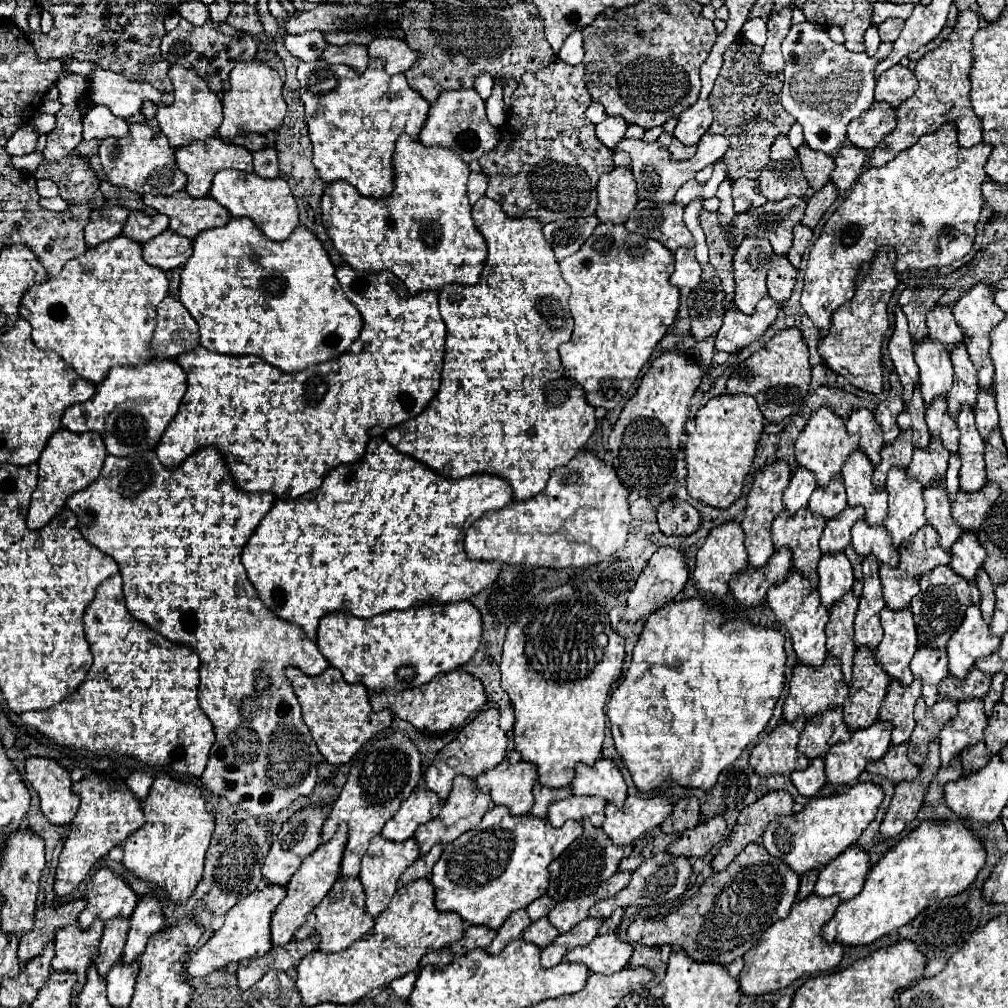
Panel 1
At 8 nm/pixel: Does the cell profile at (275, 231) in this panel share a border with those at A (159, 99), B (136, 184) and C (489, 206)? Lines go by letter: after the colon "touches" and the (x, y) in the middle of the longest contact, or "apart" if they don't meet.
A: apart
B: apart
C: apart

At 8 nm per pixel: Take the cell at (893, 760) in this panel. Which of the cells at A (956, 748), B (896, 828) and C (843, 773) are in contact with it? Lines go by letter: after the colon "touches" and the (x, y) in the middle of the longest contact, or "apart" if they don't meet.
A: apart
B: touches (909, 780)
C: touches (876, 760)

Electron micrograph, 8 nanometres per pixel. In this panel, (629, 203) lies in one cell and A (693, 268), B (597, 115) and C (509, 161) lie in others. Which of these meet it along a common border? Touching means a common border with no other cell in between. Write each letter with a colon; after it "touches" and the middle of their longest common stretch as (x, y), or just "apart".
A: apart
B: apart
C: touches (596, 186)

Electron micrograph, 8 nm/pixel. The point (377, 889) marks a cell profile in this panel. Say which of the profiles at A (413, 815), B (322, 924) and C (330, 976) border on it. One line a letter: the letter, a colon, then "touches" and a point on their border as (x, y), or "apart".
A: touches (395, 841)
B: touches (365, 898)
C: touches (388, 904)

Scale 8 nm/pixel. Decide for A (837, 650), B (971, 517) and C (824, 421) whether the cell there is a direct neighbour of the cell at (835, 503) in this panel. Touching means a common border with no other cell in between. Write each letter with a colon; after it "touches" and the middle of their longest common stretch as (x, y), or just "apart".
A: apart
B: apart
C: touches (829, 483)

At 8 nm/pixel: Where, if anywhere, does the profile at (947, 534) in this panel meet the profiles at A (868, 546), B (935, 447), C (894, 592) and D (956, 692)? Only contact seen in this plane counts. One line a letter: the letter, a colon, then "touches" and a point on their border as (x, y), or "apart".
A: apart
B: touches (934, 484)
C: touches (937, 539)
D: apart

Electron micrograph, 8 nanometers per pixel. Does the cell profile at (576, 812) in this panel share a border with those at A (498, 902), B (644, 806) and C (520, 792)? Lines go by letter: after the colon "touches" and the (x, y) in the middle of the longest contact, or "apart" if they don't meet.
A: touches (562, 824)
B: touches (603, 815)
C: apart

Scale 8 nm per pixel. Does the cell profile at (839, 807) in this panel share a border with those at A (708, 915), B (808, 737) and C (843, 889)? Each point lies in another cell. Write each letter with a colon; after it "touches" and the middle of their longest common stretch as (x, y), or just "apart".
A: touches (779, 858)
B: apart
C: touches (837, 855)

